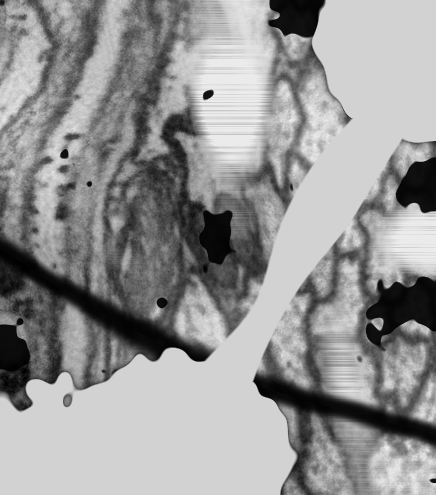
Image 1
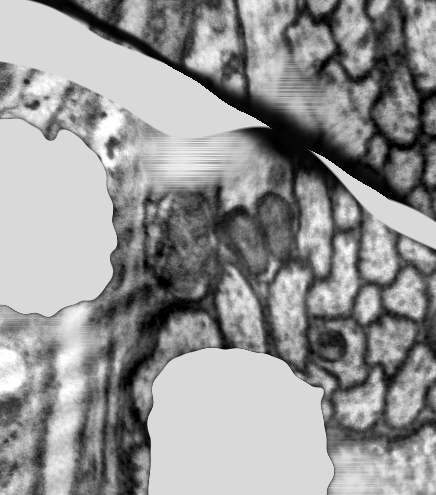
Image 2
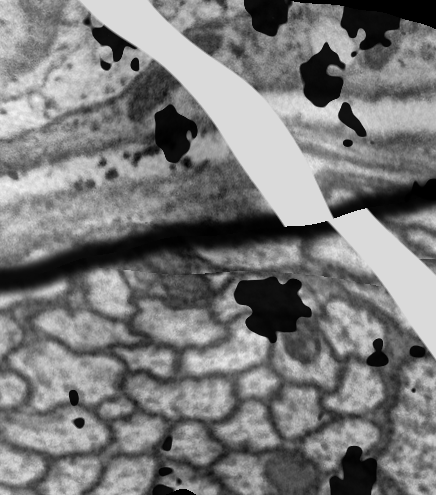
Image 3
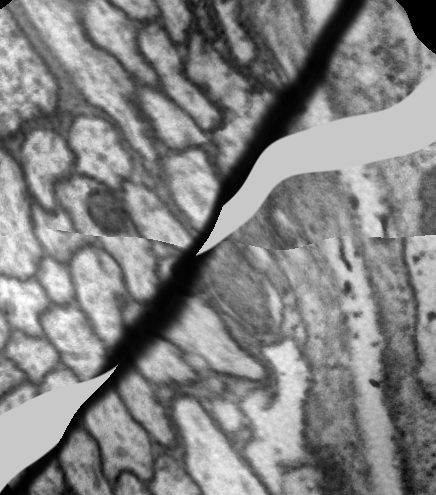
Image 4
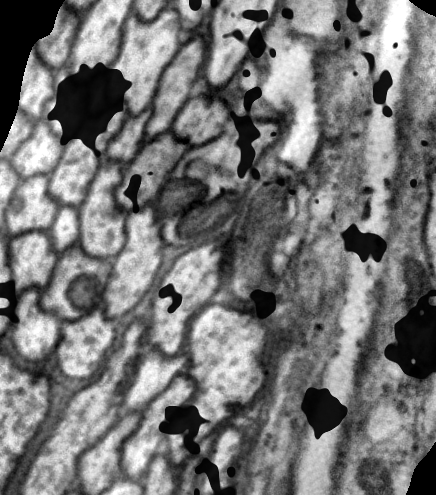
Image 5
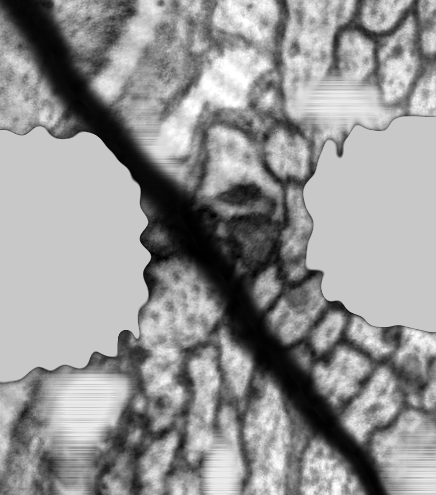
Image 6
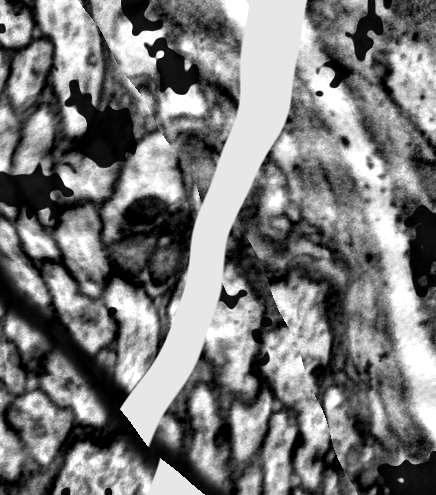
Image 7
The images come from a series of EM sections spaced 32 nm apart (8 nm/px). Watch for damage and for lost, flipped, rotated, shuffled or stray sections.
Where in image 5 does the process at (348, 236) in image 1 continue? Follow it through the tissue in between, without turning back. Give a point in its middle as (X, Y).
(125, 147)

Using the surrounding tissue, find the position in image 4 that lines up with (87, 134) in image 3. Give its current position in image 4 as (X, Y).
(387, 297)

